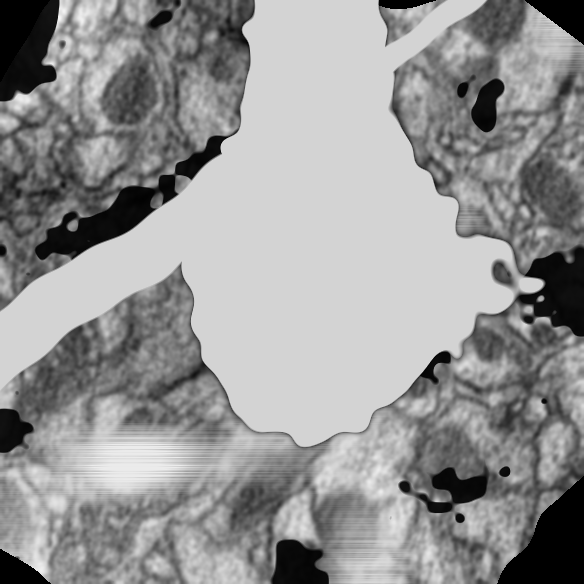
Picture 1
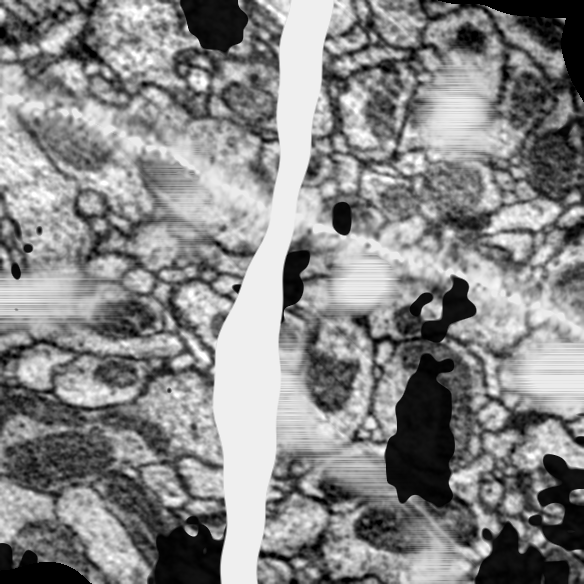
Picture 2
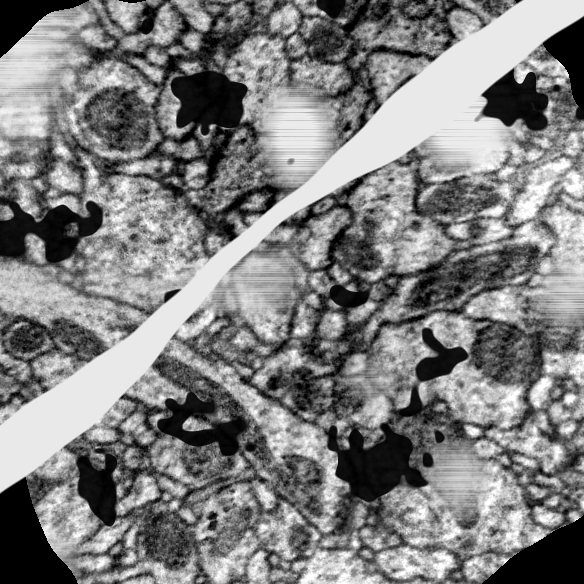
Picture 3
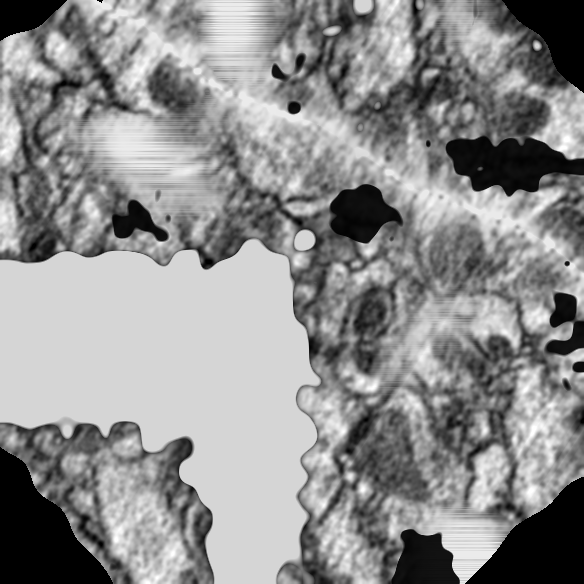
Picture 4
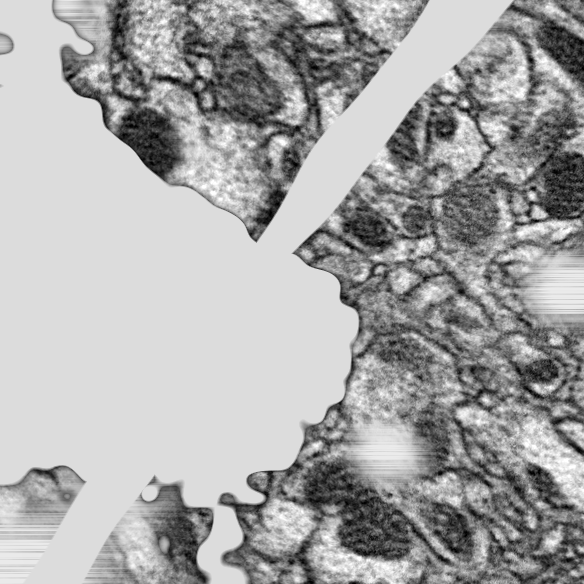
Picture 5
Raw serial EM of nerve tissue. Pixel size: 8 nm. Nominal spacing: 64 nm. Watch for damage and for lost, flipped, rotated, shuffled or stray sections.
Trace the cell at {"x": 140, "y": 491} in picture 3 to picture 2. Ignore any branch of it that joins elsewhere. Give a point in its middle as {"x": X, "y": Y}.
{"x": 518, "y": 242}

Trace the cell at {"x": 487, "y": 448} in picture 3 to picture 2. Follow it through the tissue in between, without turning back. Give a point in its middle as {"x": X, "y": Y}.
{"x": 199, "y": 81}

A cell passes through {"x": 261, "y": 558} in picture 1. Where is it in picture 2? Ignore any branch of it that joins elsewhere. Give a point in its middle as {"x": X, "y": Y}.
{"x": 91, "y": 205}

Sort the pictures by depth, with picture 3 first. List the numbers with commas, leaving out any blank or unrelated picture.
3, 1, 4, 5, 2

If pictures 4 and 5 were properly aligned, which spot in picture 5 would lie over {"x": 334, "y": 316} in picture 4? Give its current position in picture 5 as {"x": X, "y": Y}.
{"x": 331, "y": 246}

